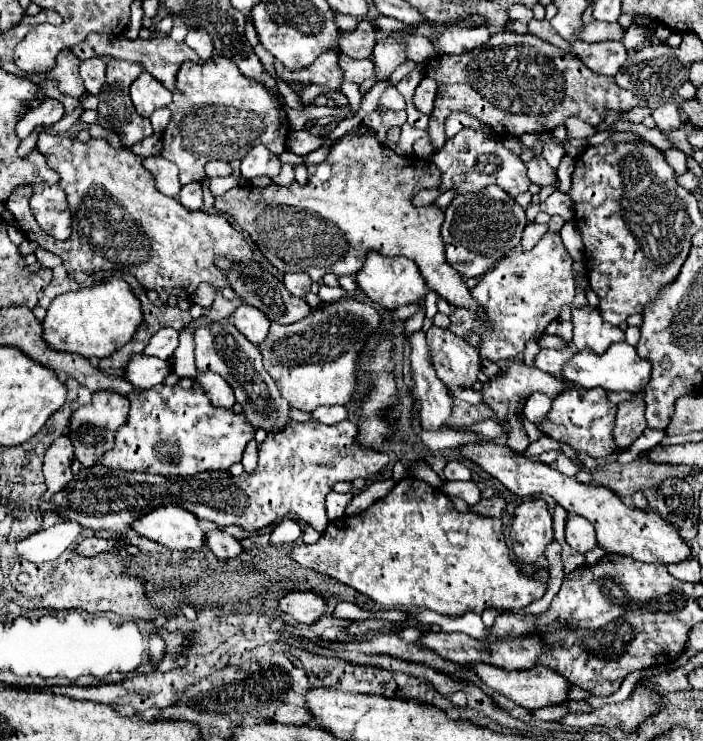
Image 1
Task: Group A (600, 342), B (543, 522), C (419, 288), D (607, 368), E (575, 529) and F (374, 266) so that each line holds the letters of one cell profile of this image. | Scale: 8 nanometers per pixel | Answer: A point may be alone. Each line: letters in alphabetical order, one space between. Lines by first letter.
A
B
C F
D
E

